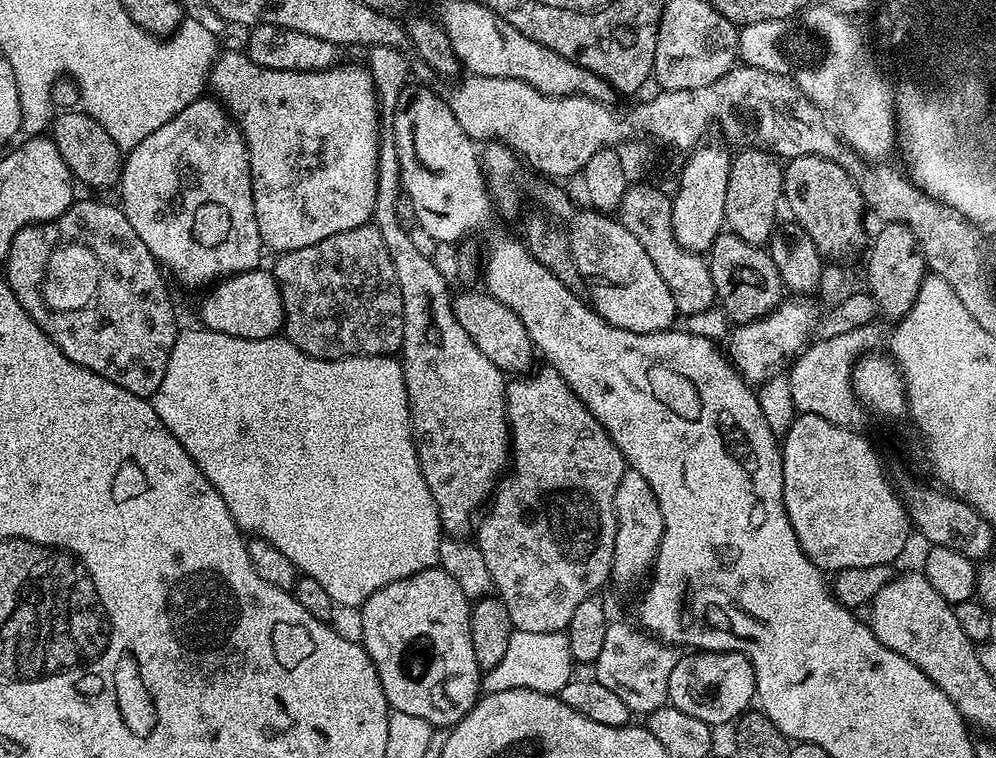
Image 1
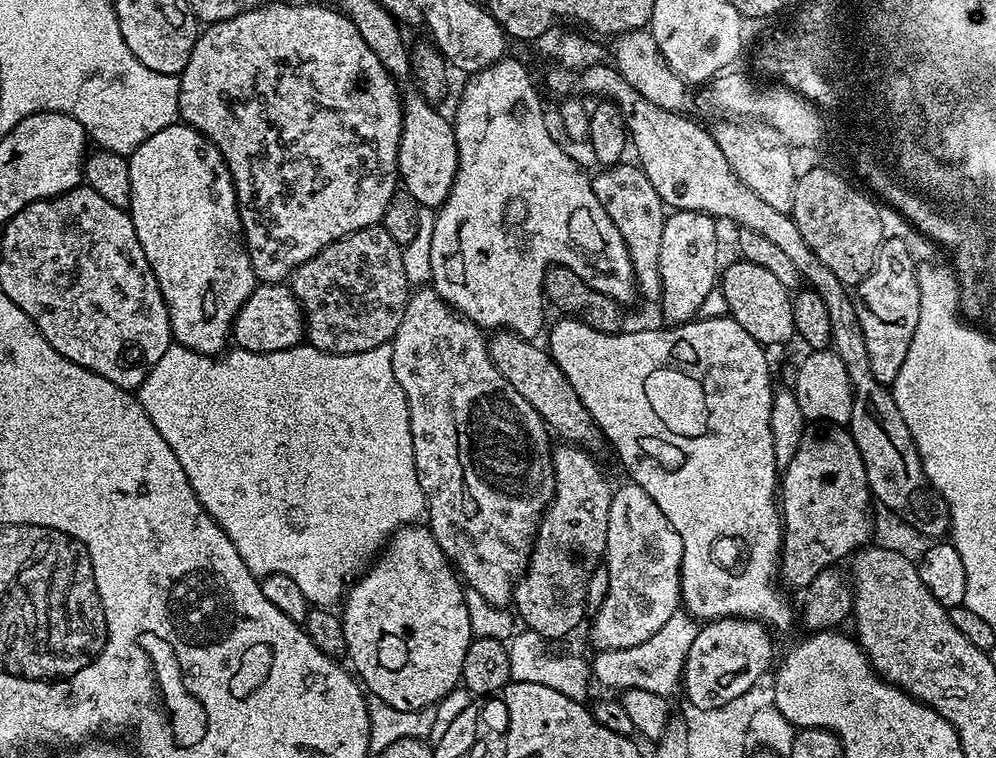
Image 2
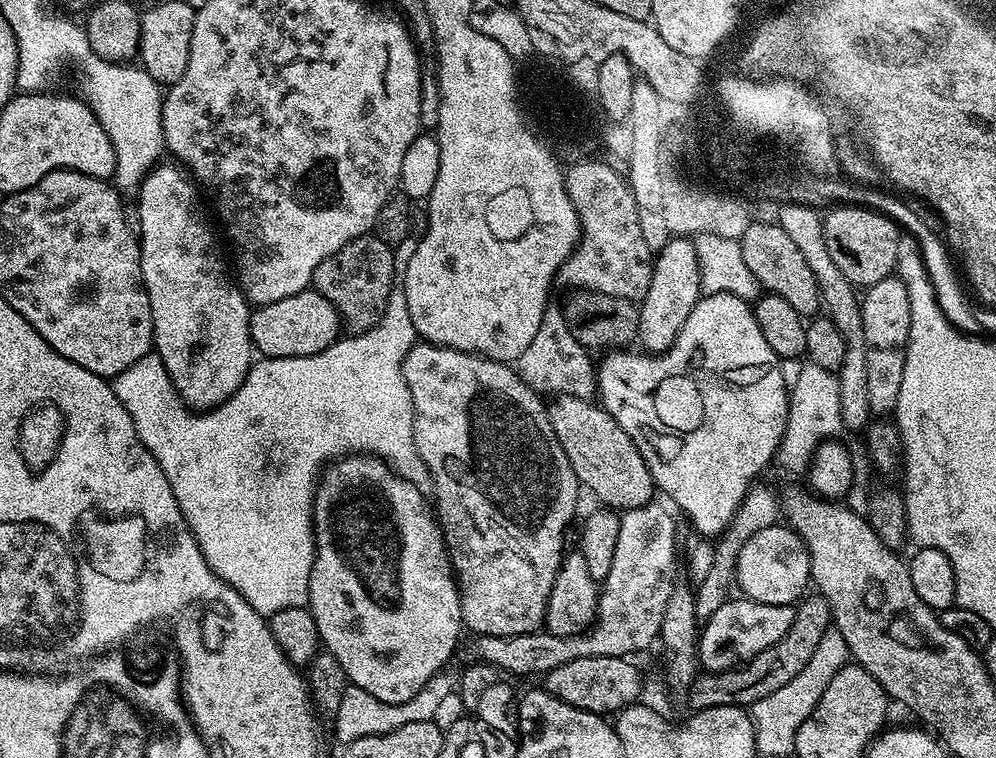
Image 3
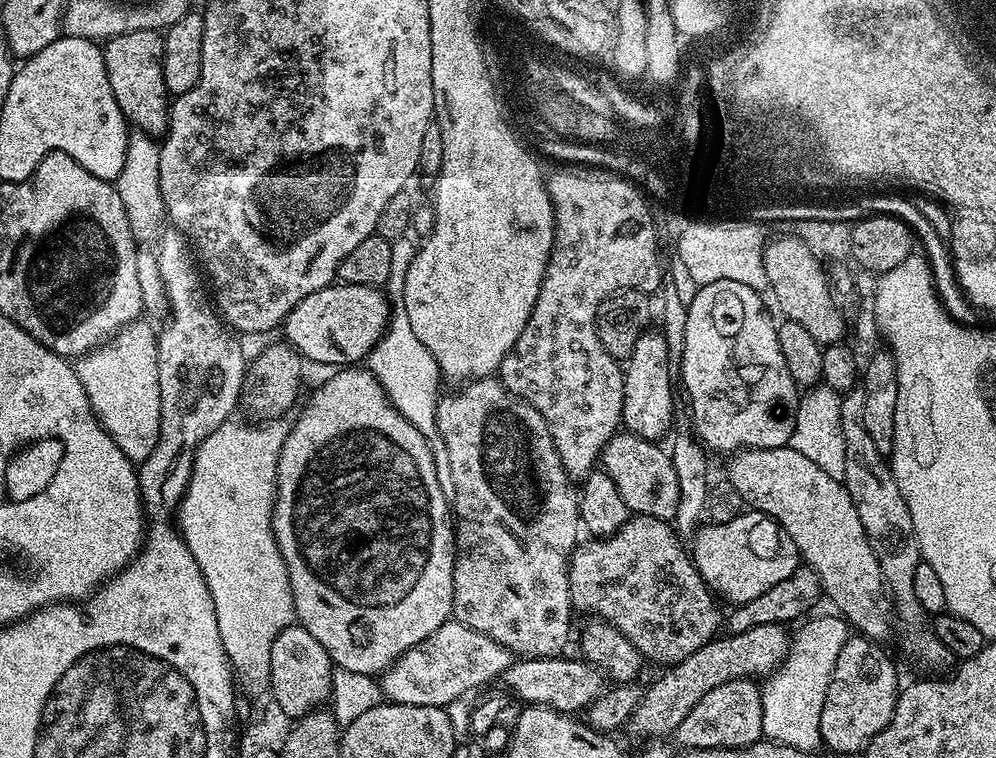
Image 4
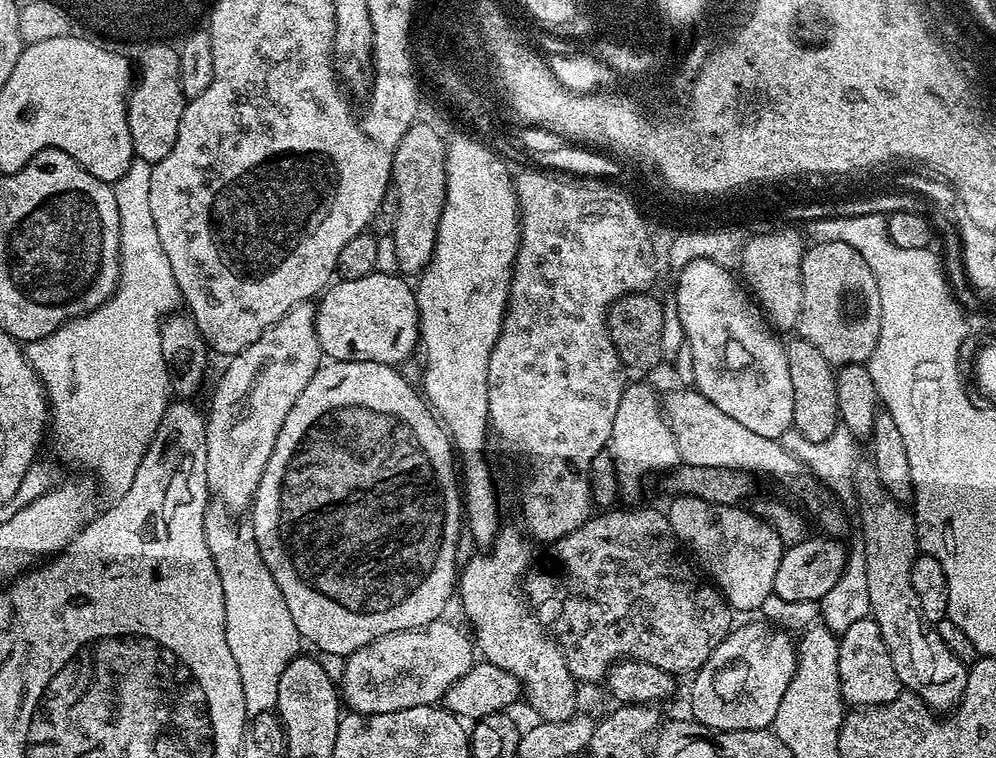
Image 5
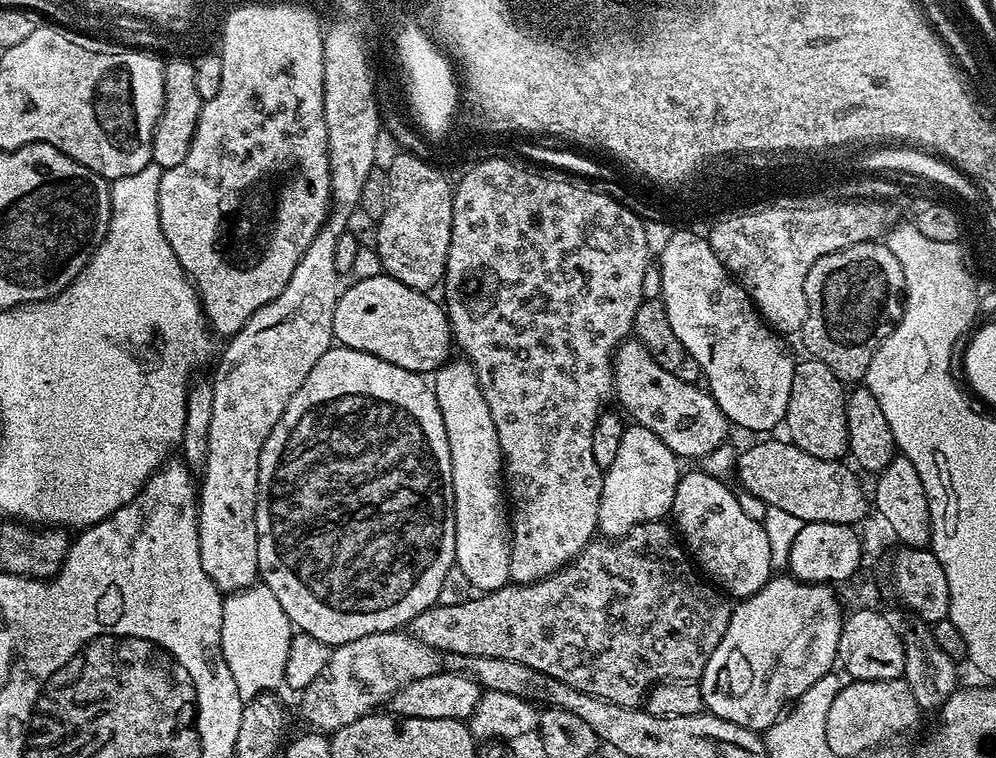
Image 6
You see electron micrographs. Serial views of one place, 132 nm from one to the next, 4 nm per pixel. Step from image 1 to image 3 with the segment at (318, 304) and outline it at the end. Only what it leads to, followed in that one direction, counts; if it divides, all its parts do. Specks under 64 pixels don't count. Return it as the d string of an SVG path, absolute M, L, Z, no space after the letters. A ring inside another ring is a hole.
M375 234L359 236L342 246L342 250L330 254L330 258L314 270L311 287L336 307L343 327L349 333L370 330L382 318L390 290L398 283L398 264L396 268L396 256L392 252L395 252L393 245Z

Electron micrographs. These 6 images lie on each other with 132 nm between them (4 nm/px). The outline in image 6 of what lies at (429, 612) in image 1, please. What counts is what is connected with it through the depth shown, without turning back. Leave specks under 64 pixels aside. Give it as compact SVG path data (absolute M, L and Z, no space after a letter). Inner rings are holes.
M343 346L328 348L326 354L322 354L322 358L318 358L318 363L314 366L314 370L310 370L306 382L302 382L298 394L294 394L294 398L290 398L290 406L286 406L282 418L278 418L278 426L274 426L274 430L270 430L270 438L266 438L266 442L262 446L260 469L258 470L258 494L256 495L259 579L264 586L274 592L274 597L278 598L278 602L282 604L282 608L289 616L292 624L303 635L318 638L318 642L323 644L329 646L345 644L346 642L354 642L354 638L362 638L366 634L394 632L411 625L415 616L422 614L422 610L433 608L441 599L440 591L443 590L444 583L448 580L448 571L453 571L456 562L456 515L454 514L454 482L450 474L450 442L446 438L446 426L442 426L442 410L438 410L438 398L433 385L429 381L427 384L424 380L427 379L421 373L402 370L402 366L394 366L369 352Z

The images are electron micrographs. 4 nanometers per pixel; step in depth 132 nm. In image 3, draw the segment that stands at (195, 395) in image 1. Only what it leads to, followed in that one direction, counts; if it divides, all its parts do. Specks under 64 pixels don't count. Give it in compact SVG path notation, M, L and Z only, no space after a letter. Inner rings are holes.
M396 283L390 290L386 310L374 327L359 334L349 335L347 338L349 340L337 339L335 344L313 356L273 356L257 359L245 374L240 389L233 394L230 403L217 404L211 410L200 410L195 414L177 394L170 374L166 374L166 366L162 358L155 354L138 358L134 366L122 370L122 374L118 374L111 381L112 392L118 398L118 402L126 406L126 414L130 414L134 422L134 430L138 430L138 438L146 446L146 450L154 454L158 466L166 474L188 529L196 536L196 541L200 544L202 554L208 559L209 566L216 571L216 576L222 578L232 588L238 589L246 600L252 603L254 610L265 618L271 617L278 610L302 608L307 605L310 574L316 557L316 537L312 530L312 502L316 499L318 477L325 465L349 454L375 454L406 480L421 482L420 480L429 479L428 468L422 462L414 442L414 410L408 383L402 374L402 364L406 354L418 343L414 322L410 318L410 306L406 306L406 290L403 283Z

